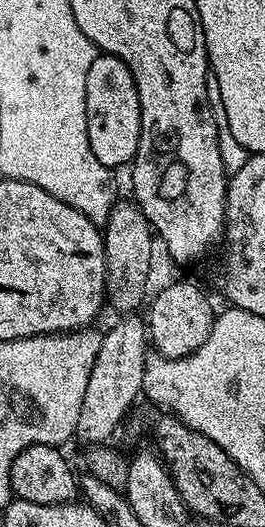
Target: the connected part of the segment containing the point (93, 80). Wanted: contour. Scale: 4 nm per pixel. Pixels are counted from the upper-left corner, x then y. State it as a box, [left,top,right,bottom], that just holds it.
[85,53,141,168]

